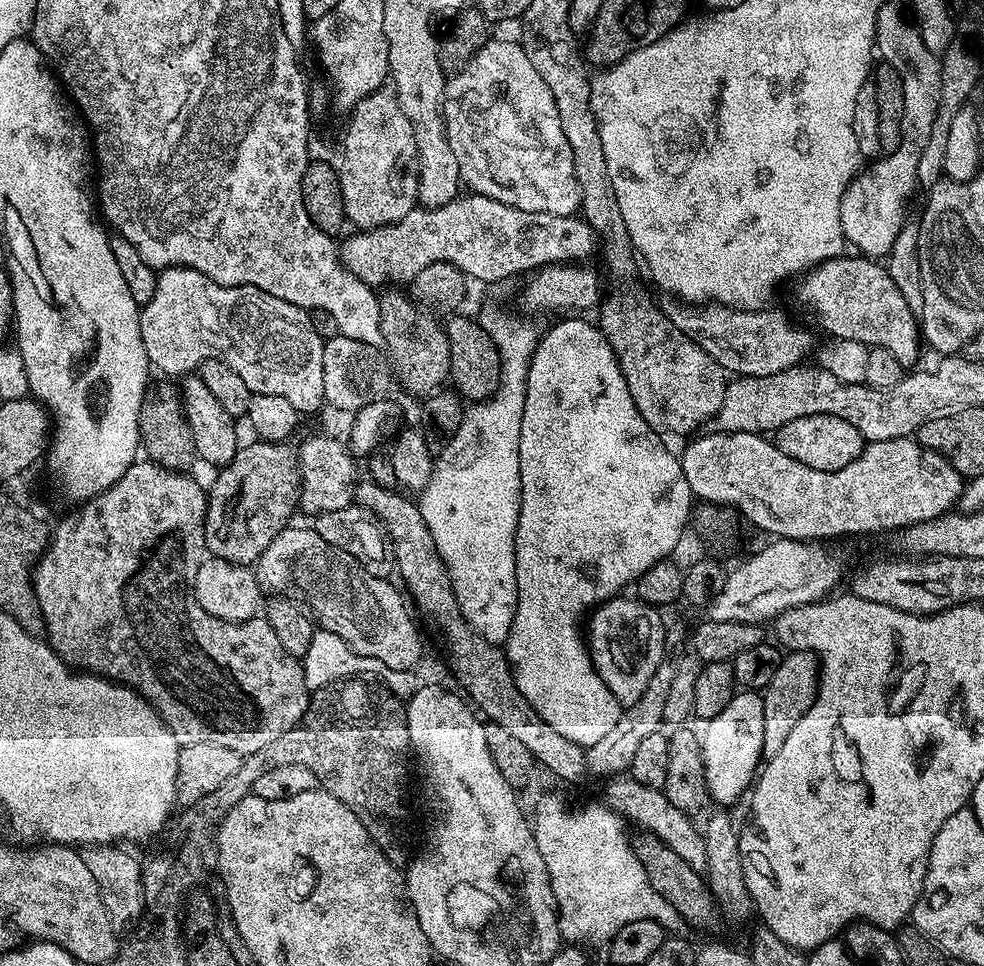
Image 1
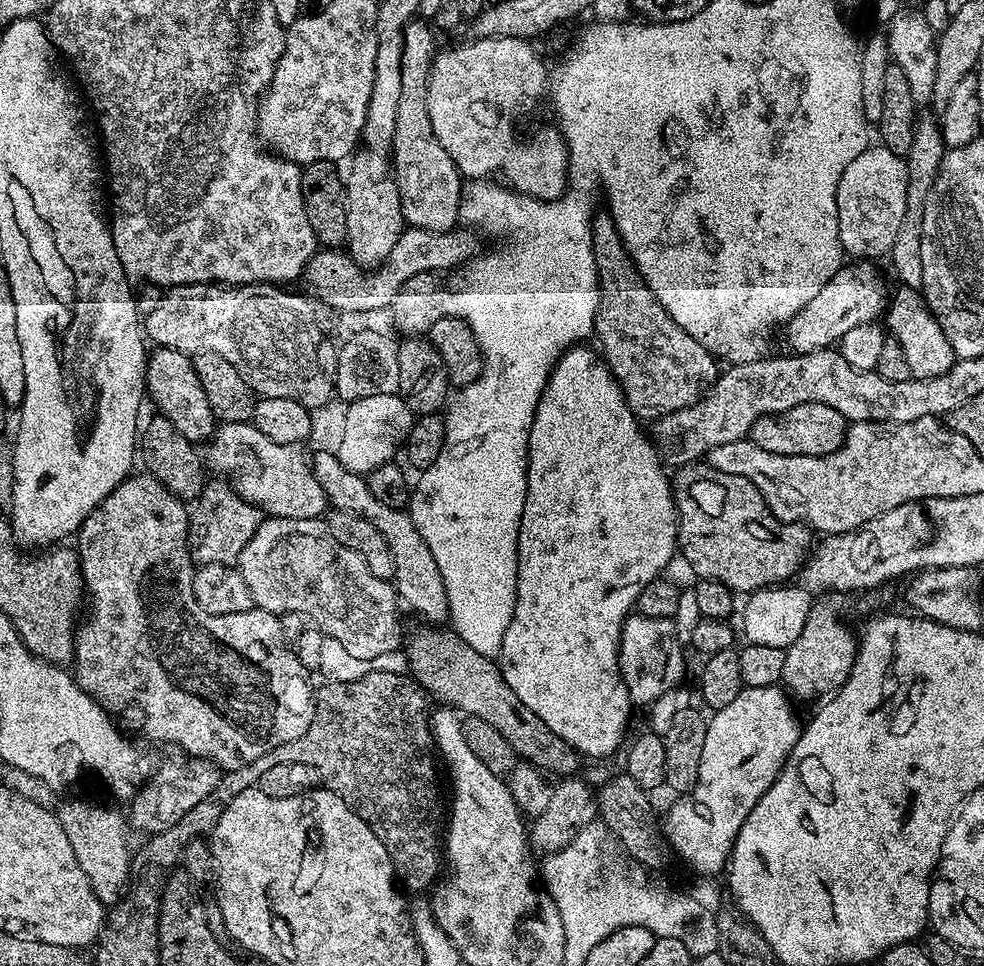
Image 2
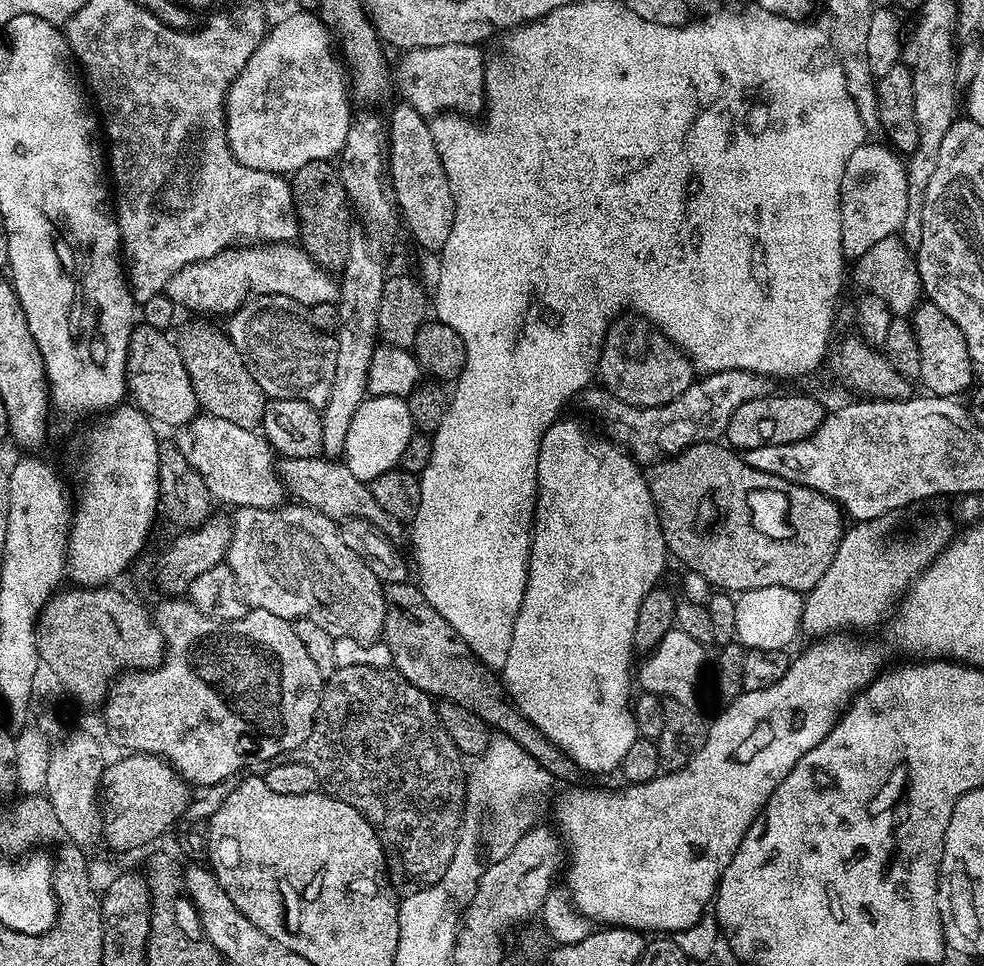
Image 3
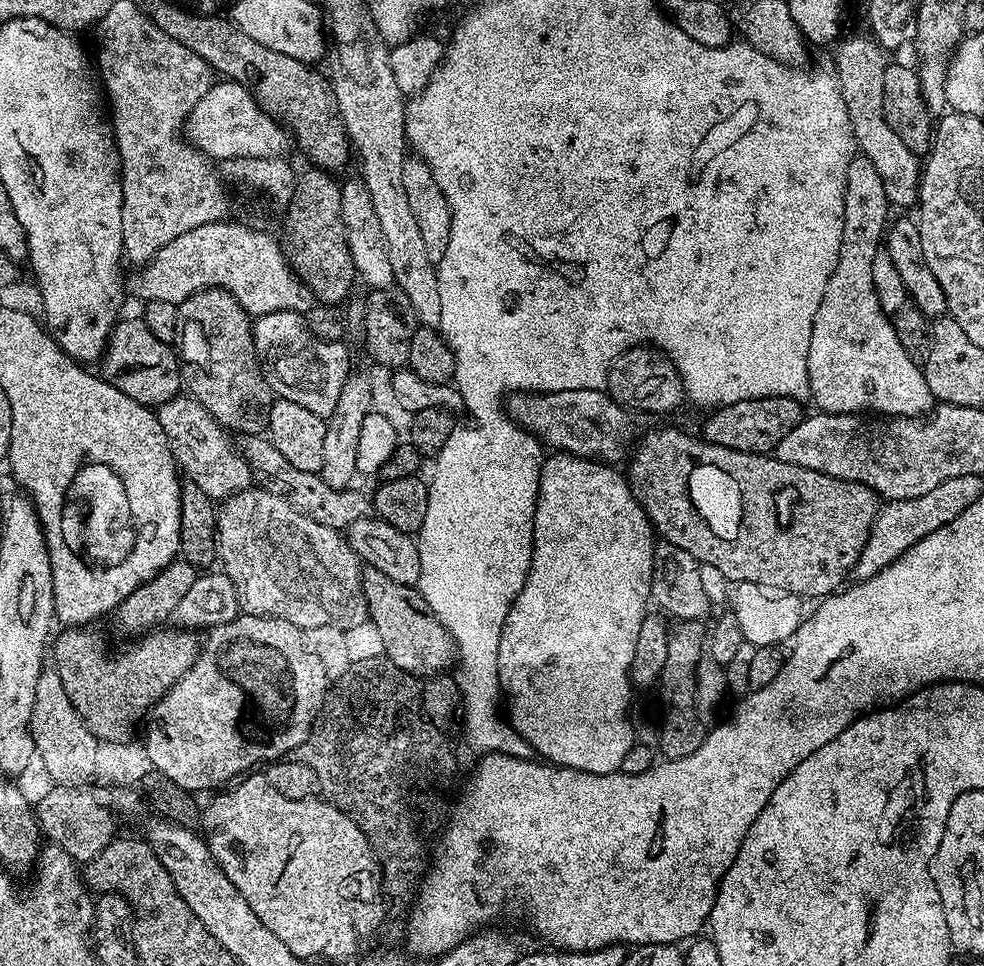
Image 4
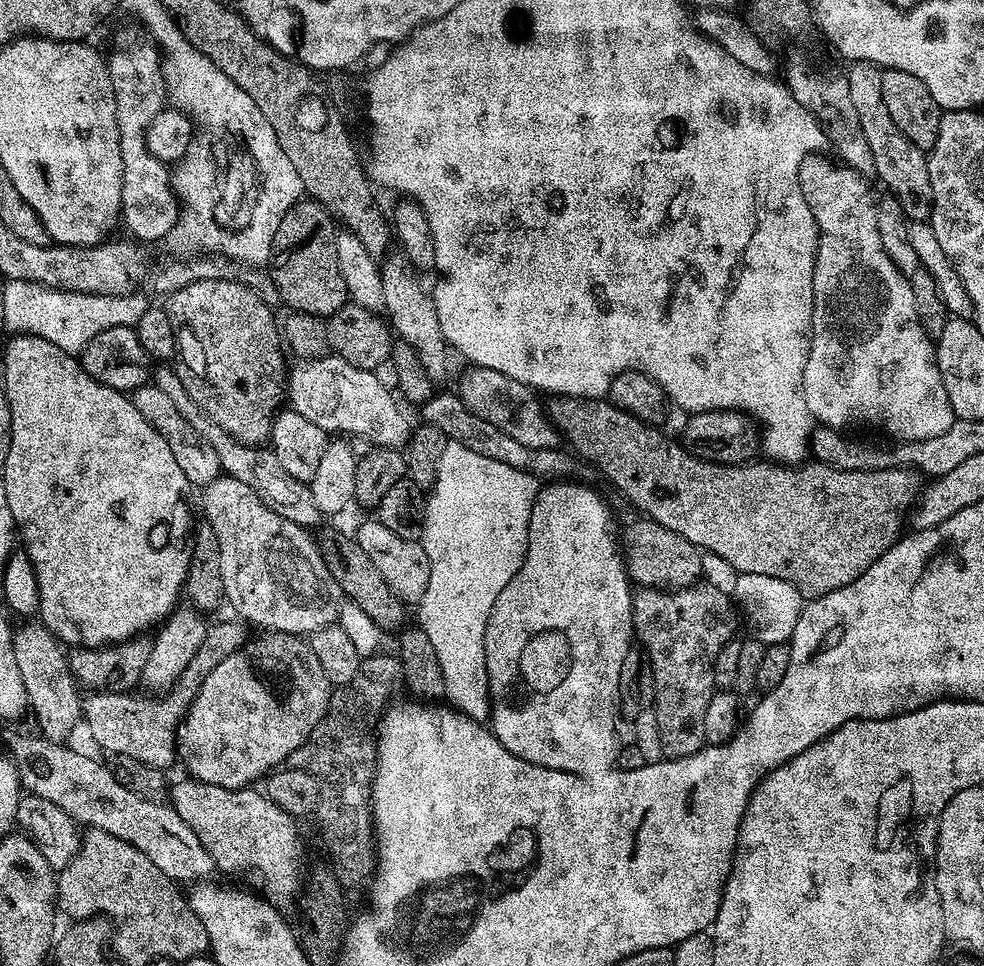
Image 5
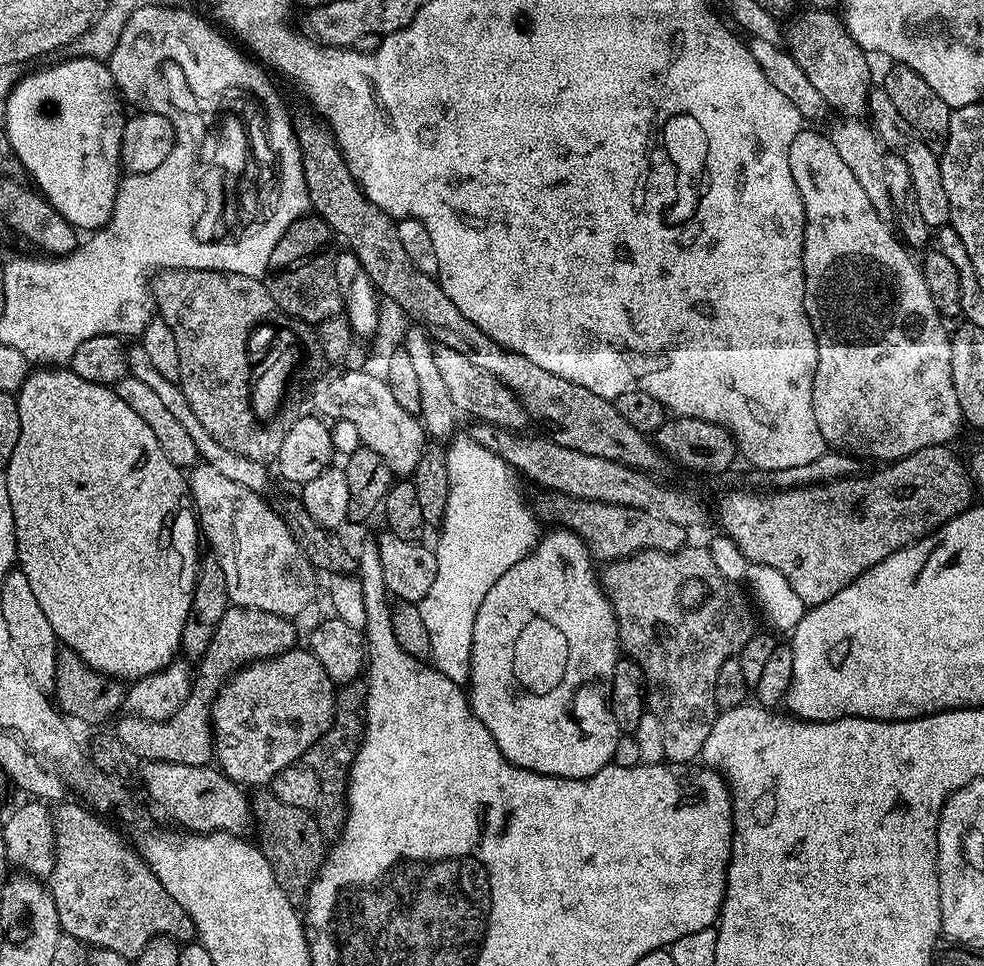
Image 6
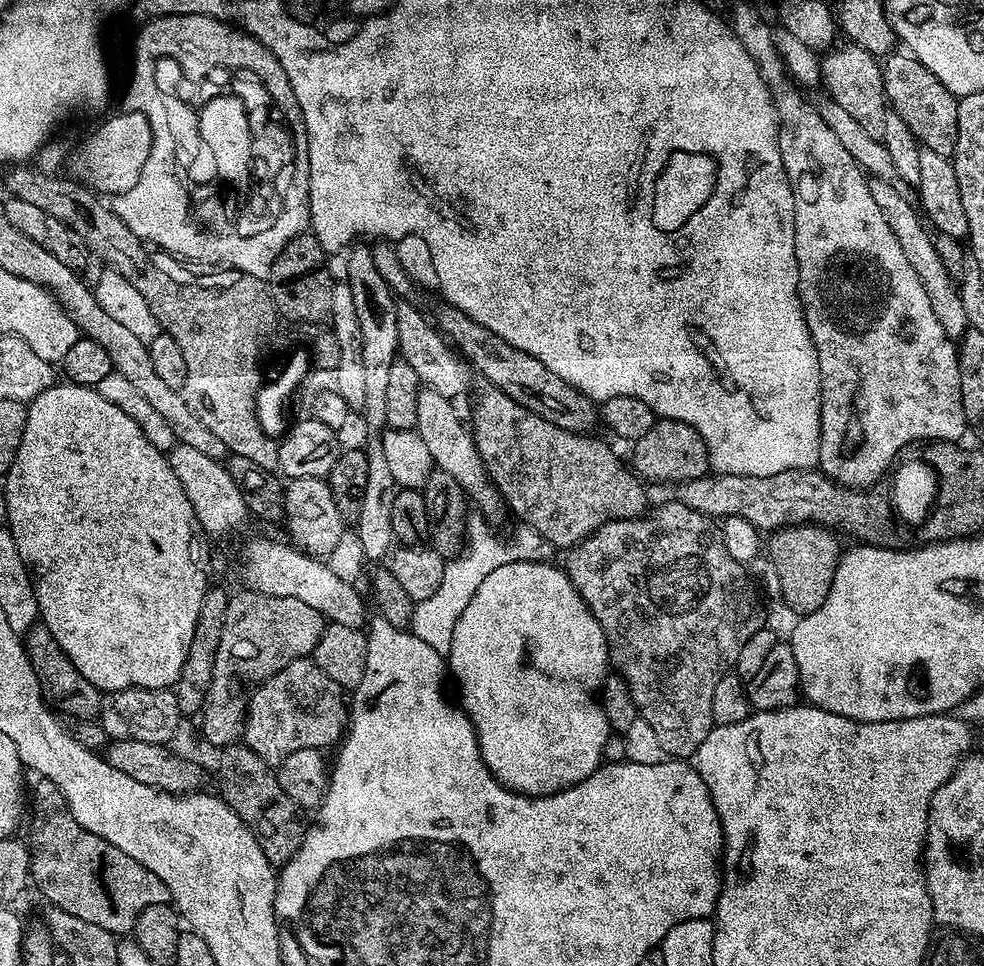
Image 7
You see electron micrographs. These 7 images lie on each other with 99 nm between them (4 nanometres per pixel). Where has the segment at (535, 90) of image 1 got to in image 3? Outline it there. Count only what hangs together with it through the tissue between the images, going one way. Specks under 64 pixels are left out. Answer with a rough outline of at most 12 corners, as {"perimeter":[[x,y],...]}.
{"perimeter":[[475,44],[409,48],[396,80],[418,114],[476,118],[486,56]]}

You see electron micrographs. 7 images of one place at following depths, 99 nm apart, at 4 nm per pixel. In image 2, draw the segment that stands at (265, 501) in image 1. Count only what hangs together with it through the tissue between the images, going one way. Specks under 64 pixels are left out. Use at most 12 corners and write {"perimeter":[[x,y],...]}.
{"perimeter":[[209,479],[188,514],[193,565],[235,565],[260,509]]}

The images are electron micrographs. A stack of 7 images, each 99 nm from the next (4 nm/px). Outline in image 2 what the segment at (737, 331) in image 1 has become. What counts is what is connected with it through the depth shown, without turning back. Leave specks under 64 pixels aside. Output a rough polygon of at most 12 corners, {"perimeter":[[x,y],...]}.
{"perimeter":[[845,263],[786,325],[793,353],[839,345],[887,309],[872,264]]}

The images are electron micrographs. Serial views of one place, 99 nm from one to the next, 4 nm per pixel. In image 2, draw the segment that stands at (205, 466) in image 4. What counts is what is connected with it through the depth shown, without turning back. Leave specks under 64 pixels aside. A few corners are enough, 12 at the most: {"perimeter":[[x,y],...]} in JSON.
{"perimeter":[[221,423],[206,464],[261,513],[325,515],[309,453]]}

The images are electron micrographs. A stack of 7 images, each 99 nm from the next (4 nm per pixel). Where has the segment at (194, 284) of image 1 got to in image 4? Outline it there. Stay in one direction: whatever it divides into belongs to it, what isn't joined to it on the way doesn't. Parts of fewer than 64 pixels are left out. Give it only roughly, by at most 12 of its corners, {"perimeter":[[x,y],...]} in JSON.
{"perimeter":[[299,312],[255,317],[273,397],[331,417],[347,343],[317,340]]}

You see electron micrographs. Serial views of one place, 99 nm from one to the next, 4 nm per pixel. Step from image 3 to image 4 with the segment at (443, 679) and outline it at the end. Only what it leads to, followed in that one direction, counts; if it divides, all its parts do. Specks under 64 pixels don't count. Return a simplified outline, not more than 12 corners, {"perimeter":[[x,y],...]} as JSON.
{"perimeter":[[361,571],[384,657],[417,678],[447,673],[456,643],[419,587]]}

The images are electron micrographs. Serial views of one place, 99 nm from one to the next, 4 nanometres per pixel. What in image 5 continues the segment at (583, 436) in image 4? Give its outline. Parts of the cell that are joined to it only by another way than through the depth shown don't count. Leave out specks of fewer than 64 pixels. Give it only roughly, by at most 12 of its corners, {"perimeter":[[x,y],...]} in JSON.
{"perimeter":[[475,366],[460,401],[534,450],[561,447],[545,401],[527,384]]}

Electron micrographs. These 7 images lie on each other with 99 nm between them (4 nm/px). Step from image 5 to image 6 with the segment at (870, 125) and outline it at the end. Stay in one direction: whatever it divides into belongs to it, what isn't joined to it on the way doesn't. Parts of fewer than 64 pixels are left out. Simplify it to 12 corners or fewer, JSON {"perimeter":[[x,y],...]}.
{"perimeter":[[883,86],[867,119],[914,182],[916,212],[936,230],[949,223],[940,157],[894,110]]}

